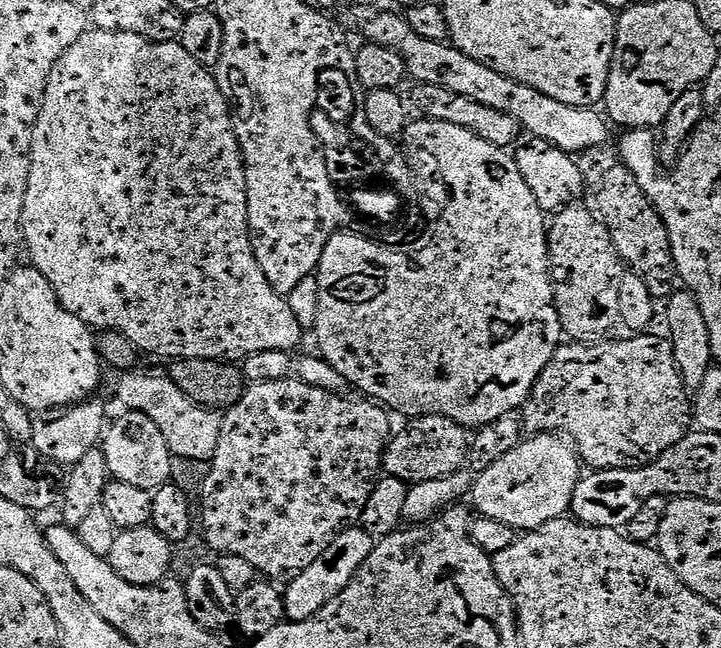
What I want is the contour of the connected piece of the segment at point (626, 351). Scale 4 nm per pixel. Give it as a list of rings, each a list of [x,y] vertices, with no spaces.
[[[632,334],[627,337],[629,340],[609,339],[607,342],[592,342],[589,344],[584,342],[572,342],[576,344],[561,343],[552,356],[552,361],[545,366],[540,377],[536,379],[536,384],[532,387],[532,394],[528,397],[526,408],[527,411],[532,411],[532,420],[540,427],[537,429],[548,434],[563,434],[574,445],[576,455],[592,470],[608,468],[630,468],[633,470],[639,470],[640,468],[640,470],[644,470],[647,469],[648,465],[653,464],[662,453],[670,450],[673,444],[682,442],[682,438],[688,435],[694,424],[694,404],[690,399],[689,389],[685,388],[678,366],[674,362],[672,341],[663,335],[660,335],[661,337],[652,335]]]

